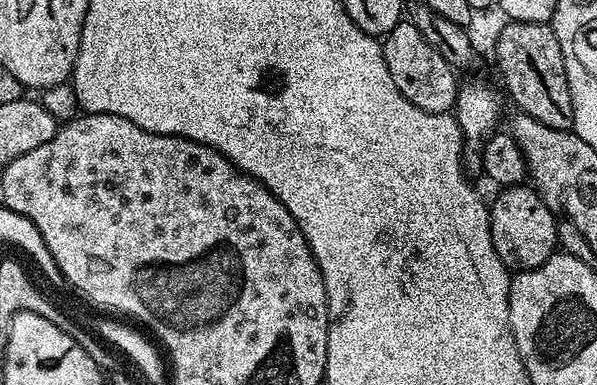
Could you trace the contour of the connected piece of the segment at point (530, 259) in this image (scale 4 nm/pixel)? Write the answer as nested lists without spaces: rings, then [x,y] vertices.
[[[504,186],[493,200],[490,200],[490,234],[498,258],[513,273],[537,268],[552,257],[558,248],[556,215],[546,206],[539,192],[531,186]]]

